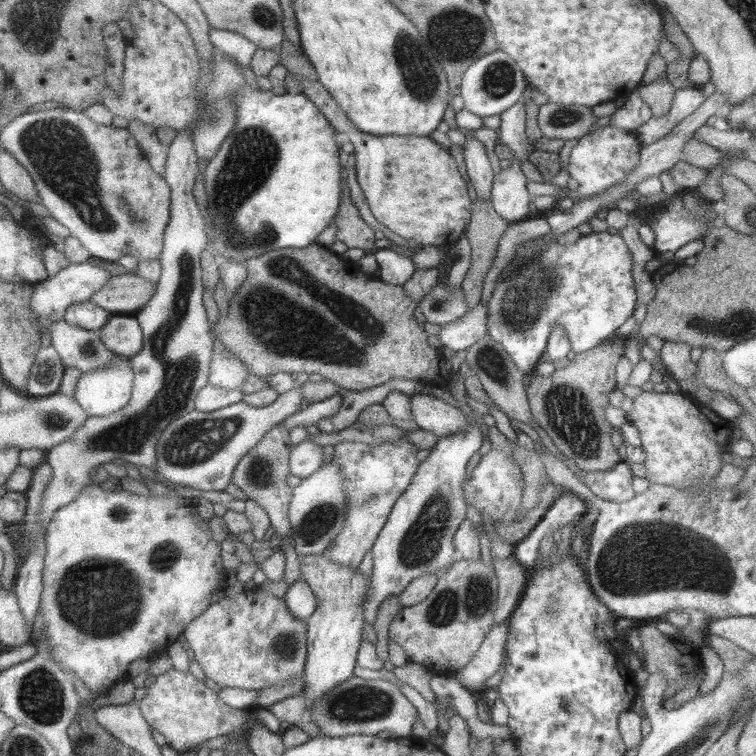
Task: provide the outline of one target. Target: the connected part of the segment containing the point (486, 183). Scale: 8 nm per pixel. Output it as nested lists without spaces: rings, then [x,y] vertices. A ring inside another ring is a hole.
[[[467,137],[463,149],[467,172],[478,199],[482,199],[485,203],[491,202],[495,173],[492,170],[484,144],[477,137]]]

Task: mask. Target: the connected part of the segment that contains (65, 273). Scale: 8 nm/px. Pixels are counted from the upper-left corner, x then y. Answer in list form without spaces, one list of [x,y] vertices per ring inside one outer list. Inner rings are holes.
[[[90,262],[70,263],[56,276],[50,276],[35,285],[35,291],[31,300],[31,307],[43,320],[58,322],[63,320],[65,308],[77,302],[88,301],[89,298],[104,288],[105,284],[113,278],[112,274],[97,264]]]

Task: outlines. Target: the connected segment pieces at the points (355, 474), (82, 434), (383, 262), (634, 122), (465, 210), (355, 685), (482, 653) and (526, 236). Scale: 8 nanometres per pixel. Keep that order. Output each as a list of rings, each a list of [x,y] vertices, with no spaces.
[[[404,438],[374,448],[360,442],[340,442],[334,447],[332,462],[341,466],[345,478],[345,525],[327,546],[324,556],[349,567],[358,567],[364,554],[372,548],[396,500],[411,483],[420,464],[416,459],[418,449]]]
[[[190,129],[178,131],[167,154],[165,179],[171,188],[170,220],[164,231],[163,247],[159,256],[161,275],[156,294],[135,315],[142,329],[143,343],[139,352],[131,357],[134,372],[131,400],[120,412],[108,416],[89,416],[68,441],[64,440],[64,443],[47,451],[46,461],[53,468],[53,477],[48,488],[45,488],[40,500],[40,511],[36,514],[39,516],[37,523],[41,524],[43,535],[46,534],[46,526],[51,522],[54,512],[76,500],[80,491],[92,483],[90,470],[96,470],[114,458],[154,469],[157,466],[156,443],[160,439],[160,433],[180,416],[195,410],[196,396],[208,383],[214,340],[211,336],[211,322],[203,303],[205,289],[200,264],[202,251],[208,248],[208,234],[205,218],[193,195],[199,158],[196,156],[196,147],[193,146],[190,132]]]
[[[389,247],[378,250],[374,256],[381,270],[378,278],[393,285],[403,285],[418,269],[412,262],[411,256],[398,254]]]
[[[636,88],[629,94],[628,100],[610,115],[609,125],[614,128],[633,130],[642,126],[652,116],[650,105],[643,101]]]
[[[295,75],[292,76],[295,81],[300,83],[299,86],[304,87],[303,93],[316,105],[316,108],[320,109],[320,112],[328,119],[328,122],[335,128],[337,132],[345,132],[348,134],[348,138],[350,142],[354,145],[355,148],[355,158],[356,158],[356,172],[357,172],[357,181],[359,185],[362,187],[363,193],[367,198],[367,203],[373,212],[373,215],[376,217],[376,220],[380,222],[380,224],[384,224],[386,228],[390,228],[392,232],[398,234],[398,236],[402,236],[406,240],[412,240],[417,242],[418,244],[424,244],[424,246],[453,246],[460,238],[462,238],[462,234],[468,229],[467,226],[471,221],[471,214],[473,211],[473,203],[470,201],[470,196],[468,195],[468,183],[462,178],[460,172],[458,171],[458,166],[450,153],[449,149],[445,149],[444,147],[437,144],[432,138],[425,136],[416,136],[416,135],[373,135],[370,133],[362,132],[358,130],[354,123],[348,118],[348,115],[340,108],[340,105],[333,99],[333,96],[327,91],[327,88],[324,88],[324,85],[319,80],[299,80],[299,78],[295,78]]]
[[[348,677],[324,693],[308,708],[310,720],[316,724],[320,735],[340,737],[350,735],[376,735],[382,730],[392,731],[396,737],[410,737],[417,708],[394,682],[381,679]]]
[[[509,620],[492,627],[470,664],[453,673],[462,686],[470,690],[476,686],[482,686],[488,678],[496,673],[504,658],[508,633]]]
[[[541,217],[526,218],[508,224],[508,228],[498,240],[496,257],[482,283],[480,301],[484,305],[489,305],[489,300],[498,282],[497,279],[503,268],[512,261],[517,249],[526,242],[537,240],[551,233],[549,222]]]

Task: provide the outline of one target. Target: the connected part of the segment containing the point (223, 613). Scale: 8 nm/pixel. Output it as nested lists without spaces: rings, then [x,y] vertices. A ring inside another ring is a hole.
[[[258,589],[243,591],[230,599],[225,597],[192,620],[183,634],[205,676],[223,688],[260,690],[277,682],[302,677],[305,672],[308,650],[307,627],[304,626],[304,619],[298,620],[288,610],[285,597],[260,593]]]

